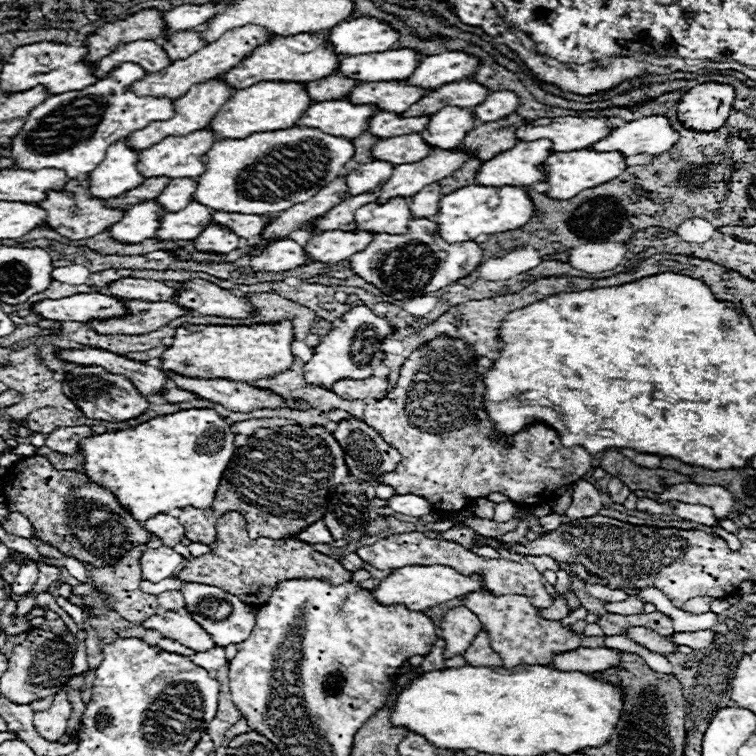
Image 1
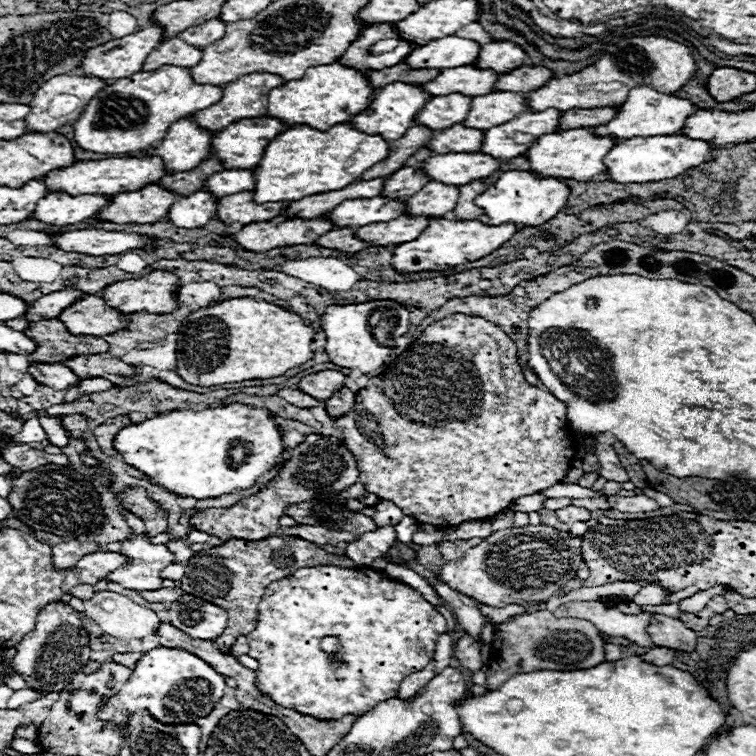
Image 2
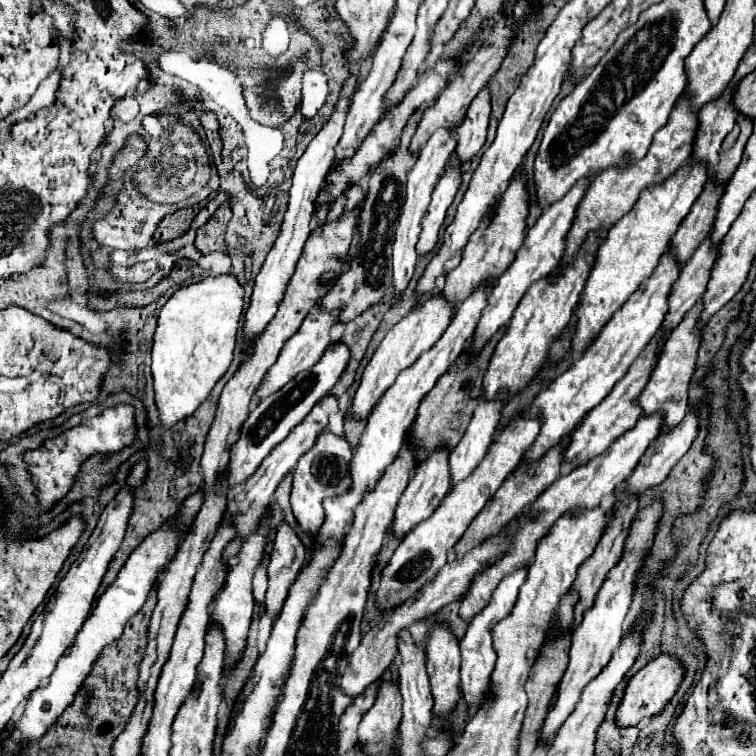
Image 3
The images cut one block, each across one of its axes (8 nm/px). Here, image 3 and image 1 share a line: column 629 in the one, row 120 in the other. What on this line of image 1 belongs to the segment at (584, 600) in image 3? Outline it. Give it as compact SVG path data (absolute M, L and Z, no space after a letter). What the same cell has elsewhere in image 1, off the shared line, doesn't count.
M518 114L502 118L500 122L482 122L472 132L466 134L464 142L458 148L470 148L470 150L478 148L476 158L480 160L494 158L496 154L516 146L518 142L516 126L524 126L524 122L528 120L520 118Z

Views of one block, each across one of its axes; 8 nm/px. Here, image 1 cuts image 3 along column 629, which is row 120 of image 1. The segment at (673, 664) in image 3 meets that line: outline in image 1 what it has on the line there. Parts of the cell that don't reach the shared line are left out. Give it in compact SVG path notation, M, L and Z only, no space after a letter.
M706 82L690 88L678 104L678 120L696 130L718 130L726 124L736 90L730 84Z

